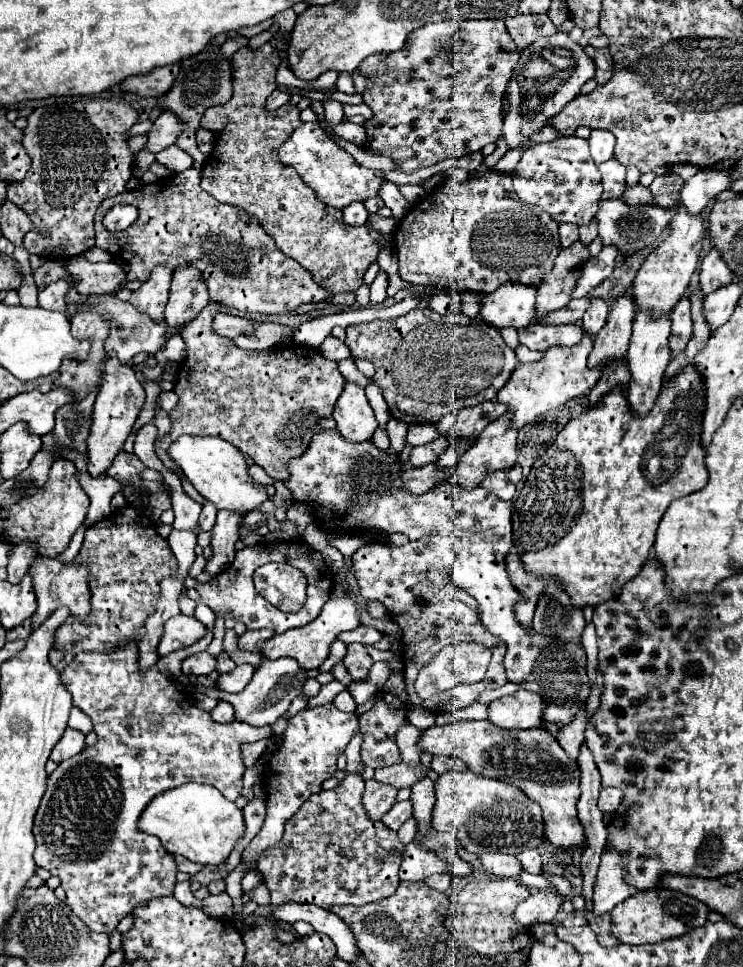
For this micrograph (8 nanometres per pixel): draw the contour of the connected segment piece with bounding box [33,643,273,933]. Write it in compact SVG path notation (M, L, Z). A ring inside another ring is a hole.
M133 643L121 651L75 655L61 673L61 681L73 697L73 707L91 717L99 741L93 747L85 747L75 757L61 761L49 775L47 791L33 825L33 837L37 843L35 863L61 879L61 887L67 893L65 903L89 929L95 933L113 933L119 921L139 903L171 895L177 883L173 853L167 853L157 837L149 837L137 829L137 821L147 803L155 795L189 781L207 781L207 785L219 789L223 797L235 801L241 795L245 773L239 745L243 741L269 739L273 737L273 729L257 729L239 721L223 725L215 723L209 713L193 705L193 699L187 693L177 691L175 683L157 667L145 675L139 673L137 647Z

